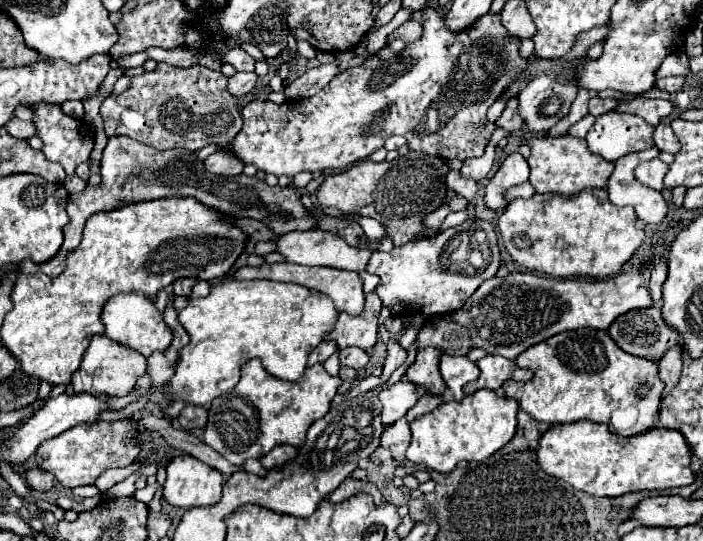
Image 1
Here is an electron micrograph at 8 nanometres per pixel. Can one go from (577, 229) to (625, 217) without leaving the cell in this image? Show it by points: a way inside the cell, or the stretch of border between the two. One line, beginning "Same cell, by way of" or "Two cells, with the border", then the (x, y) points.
Same cell, by way of (586, 219)

